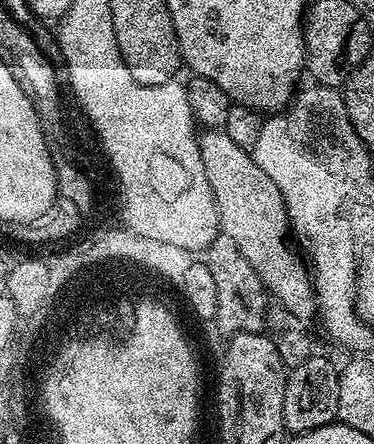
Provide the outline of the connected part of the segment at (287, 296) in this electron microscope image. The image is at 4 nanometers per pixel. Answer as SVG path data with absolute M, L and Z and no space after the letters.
M206 129L198 136L200 145L200 161L204 161L204 173L208 173L208 185L212 185L212 193L216 201L216 213L221 233L232 237L244 261L256 269L260 281L266 286L271 296L278 298L278 303L290 315L298 319L314 319L318 309L318 298L314 295L314 281L307 260L290 248L292 228L290 219L286 216L286 206L282 194L276 185L272 185L272 177L256 165L253 154L247 148L236 145L232 137L228 137L225 130Z

